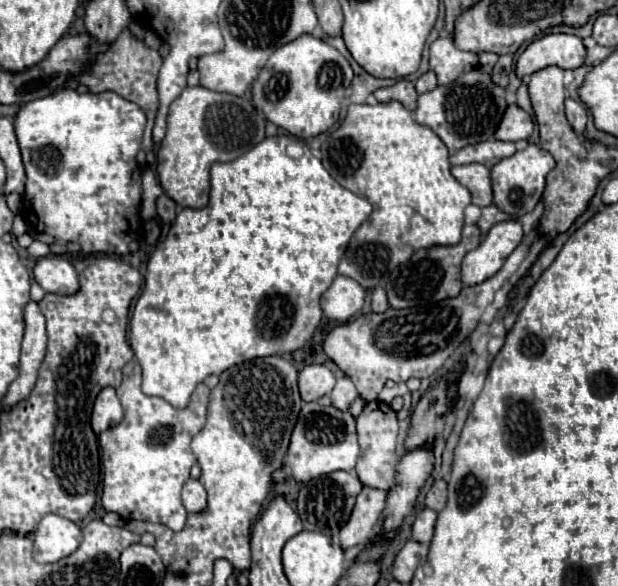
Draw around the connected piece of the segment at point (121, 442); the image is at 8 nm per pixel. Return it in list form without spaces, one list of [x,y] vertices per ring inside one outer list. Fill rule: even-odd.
[[[129,361],[123,367],[123,383],[117,389],[117,397],[125,417],[119,425],[99,435],[103,463],[101,503],[105,511],[113,511],[125,521],[141,519],[181,531],[187,519],[181,503],[181,487],[189,479],[189,469],[195,463],[191,439],[205,425],[209,387],[201,383],[185,409],[173,409],[165,399],[149,397],[141,391],[141,367],[137,361]]]

